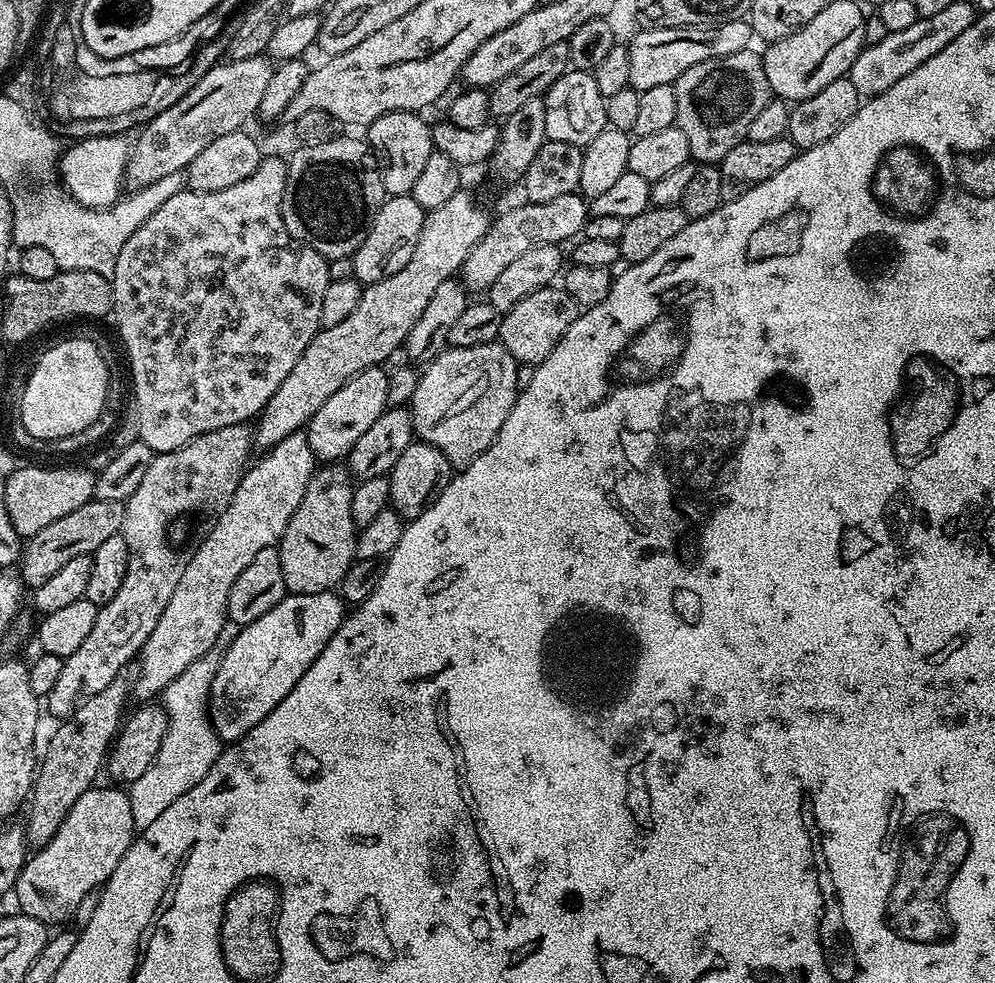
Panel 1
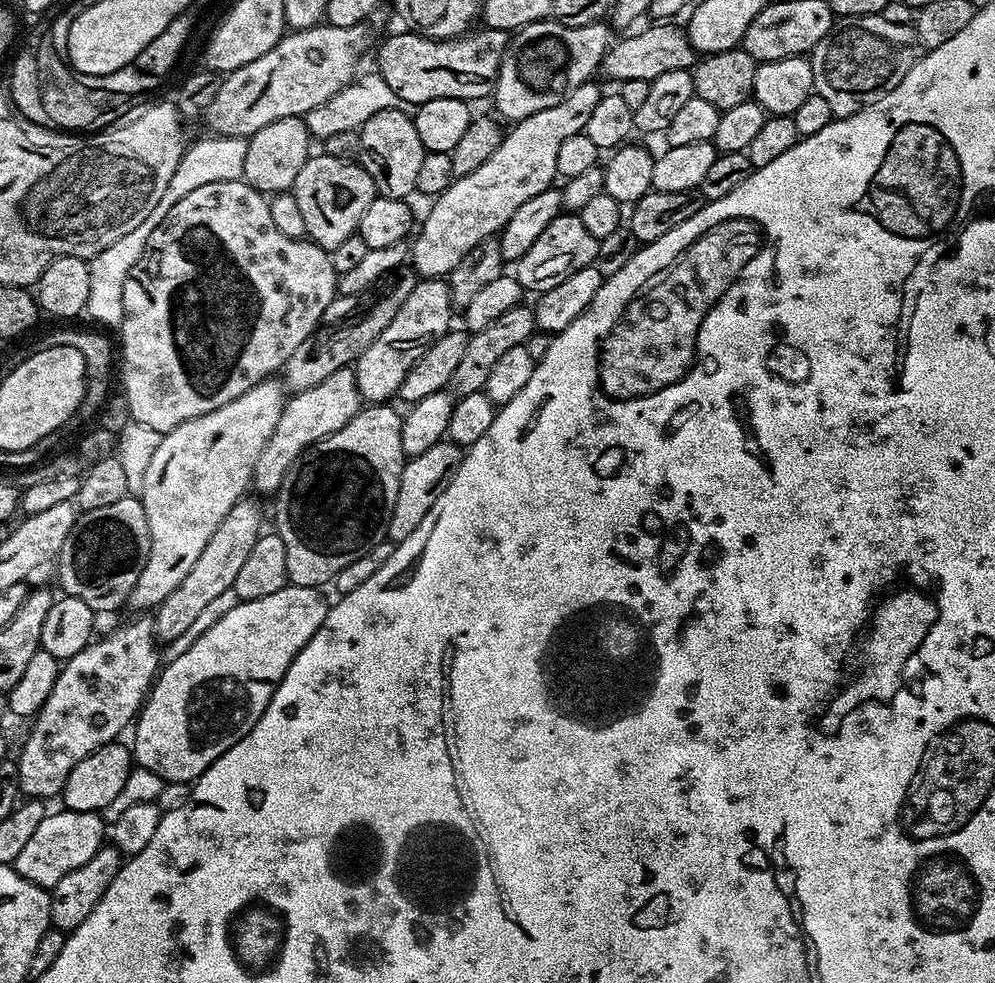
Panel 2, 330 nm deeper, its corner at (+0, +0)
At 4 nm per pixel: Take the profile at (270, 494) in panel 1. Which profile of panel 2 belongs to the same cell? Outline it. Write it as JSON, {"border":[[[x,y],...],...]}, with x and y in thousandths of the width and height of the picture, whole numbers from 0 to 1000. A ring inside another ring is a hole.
{"border":[[[353,373],[336,376],[320,393],[312,393],[312,397],[290,402],[285,408],[283,425],[279,425],[279,433],[267,450],[263,462],[259,462],[259,470],[253,479],[253,492],[261,501],[276,503],[283,494],[283,486],[289,476],[309,456],[313,456],[321,448],[328,447],[332,442],[344,437],[352,425],[362,419],[364,408],[358,392],[358,380]]]}

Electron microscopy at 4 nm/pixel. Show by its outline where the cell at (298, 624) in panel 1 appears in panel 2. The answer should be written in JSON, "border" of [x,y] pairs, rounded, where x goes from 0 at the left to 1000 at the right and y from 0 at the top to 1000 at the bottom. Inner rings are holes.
{"border":[[[290,596],[271,608],[242,610],[235,621],[227,621],[187,665],[162,679],[136,733],[137,750],[131,753],[136,776],[158,785],[167,796],[188,799],[196,796],[235,755],[239,755],[263,730],[277,701],[276,696],[291,682],[291,673],[316,649],[320,637],[328,633],[332,617],[321,598]]]}

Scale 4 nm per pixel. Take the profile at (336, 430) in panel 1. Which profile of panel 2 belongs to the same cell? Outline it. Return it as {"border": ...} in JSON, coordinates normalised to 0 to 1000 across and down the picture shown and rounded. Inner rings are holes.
{"border":[[[422,283],[419,284],[416,295],[404,307],[400,319],[392,327],[392,332],[368,352],[368,356],[356,371],[358,392],[362,398],[363,408],[370,411],[384,411],[393,408],[399,402],[408,385],[408,380],[424,364],[424,360],[440,344],[444,344],[455,333],[454,318],[456,312],[449,284]]]}

